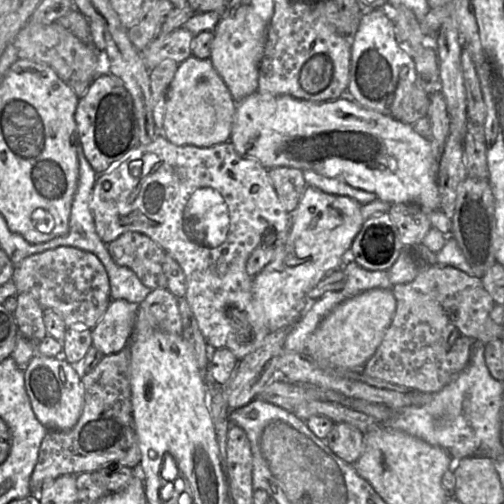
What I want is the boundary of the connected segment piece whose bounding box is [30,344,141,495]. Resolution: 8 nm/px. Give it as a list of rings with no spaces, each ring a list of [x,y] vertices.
[[[129,344],[116,354],[104,356],[90,372],[83,373],[84,406],[76,425],[67,431],[48,430],[30,479],[32,494],[39,494],[58,477],[96,472],[107,466],[131,469],[140,464],[141,453],[131,403],[131,350]]]

